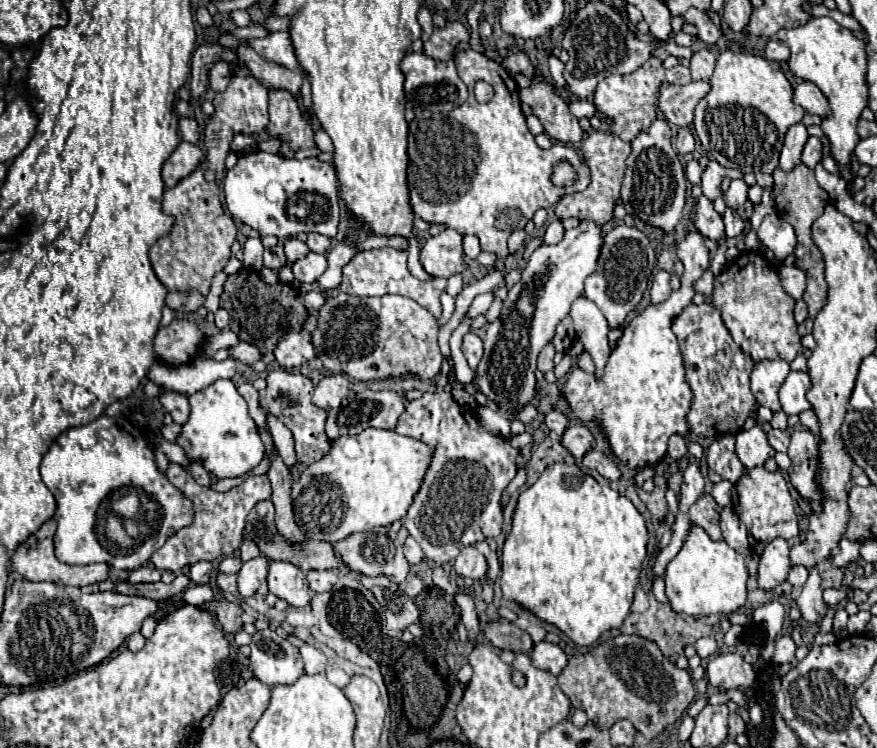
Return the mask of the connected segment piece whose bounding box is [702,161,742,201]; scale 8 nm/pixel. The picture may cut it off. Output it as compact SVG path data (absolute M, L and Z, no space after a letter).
M710 161L710 165L704 169L704 173L702 173L702 193L710 201L714 201L716 197L722 195L720 183L722 183L724 177L742 177L742 173L738 169L724 169L716 161Z

